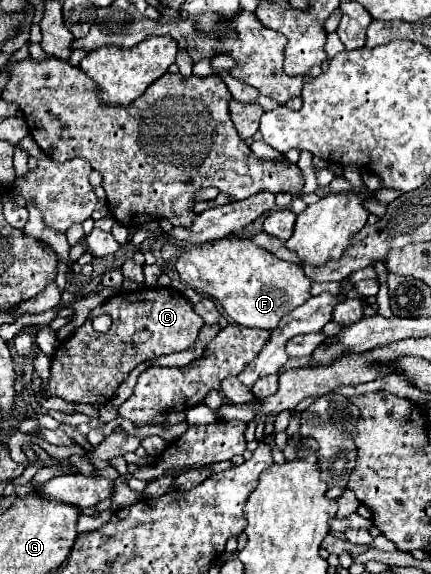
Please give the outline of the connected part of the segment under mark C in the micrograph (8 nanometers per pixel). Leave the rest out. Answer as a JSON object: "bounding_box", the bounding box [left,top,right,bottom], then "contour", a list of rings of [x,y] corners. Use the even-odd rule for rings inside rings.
{"bounding_box":[43,288,203,404],"contour":[[[141,288],[135,292],[119,292],[103,306],[91,310],[87,322],[67,340],[63,340],[51,360],[49,382],[43,388],[43,396],[59,396],[65,402],[75,404],[107,404],[117,386],[129,376],[129,372],[149,360],[165,354],[187,350],[203,326],[203,318],[193,312],[191,302],[173,288]],[[99,314],[109,314],[113,326],[109,332],[99,334],[93,330],[91,320]]]}

